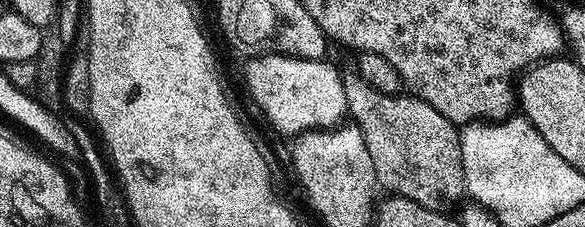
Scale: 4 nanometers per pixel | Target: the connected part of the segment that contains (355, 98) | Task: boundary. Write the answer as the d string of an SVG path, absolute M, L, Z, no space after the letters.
M343 73L343 90L346 93L347 113L351 121L359 126L370 153L377 185L395 196L406 197L424 208L434 211L449 211L467 193L465 168L462 166L460 128L452 124L434 106L411 94L382 94L359 73Z

